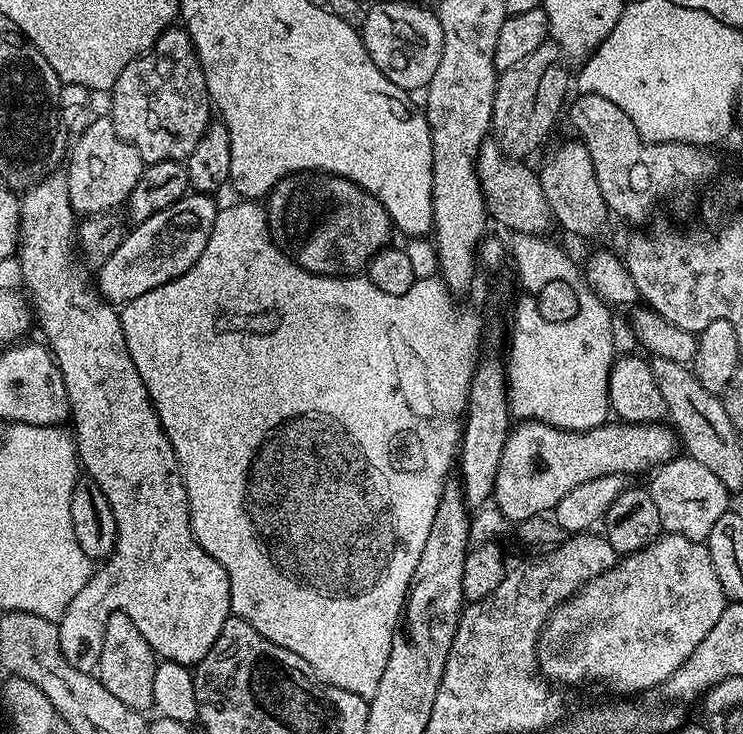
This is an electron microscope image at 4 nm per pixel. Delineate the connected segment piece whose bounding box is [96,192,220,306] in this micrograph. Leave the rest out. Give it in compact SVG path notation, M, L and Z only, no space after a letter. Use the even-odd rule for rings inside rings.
M187 193L183 198L150 218L137 223L125 235L114 254L97 269L97 291L109 304L122 306L143 299L166 282L174 281L193 268L209 241L219 205L207 193Z

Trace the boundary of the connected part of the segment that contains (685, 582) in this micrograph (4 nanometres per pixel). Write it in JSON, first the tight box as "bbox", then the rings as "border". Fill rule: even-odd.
{"bbox":[536,534,725,694],"border":[[[664,534],[641,552],[627,553],[615,568],[594,577],[554,609],[539,629],[536,663],[539,671],[557,685],[601,680],[624,692],[620,694],[644,694],[647,688],[659,689],[674,670],[694,654],[694,646],[698,646],[698,642],[710,634],[714,622],[722,618],[725,603],[722,582],[718,582],[718,574],[714,574],[707,543]]]}

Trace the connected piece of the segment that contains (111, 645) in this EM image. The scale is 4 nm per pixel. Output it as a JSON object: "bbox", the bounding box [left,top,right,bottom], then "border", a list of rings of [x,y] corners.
{"bbox":[98,612,158,713],"border":[[[121,612],[108,616],[100,637],[100,662],[98,678],[114,698],[118,698],[135,712],[147,713],[154,705],[156,665],[158,657],[152,647],[142,638],[142,633],[130,618]]]}

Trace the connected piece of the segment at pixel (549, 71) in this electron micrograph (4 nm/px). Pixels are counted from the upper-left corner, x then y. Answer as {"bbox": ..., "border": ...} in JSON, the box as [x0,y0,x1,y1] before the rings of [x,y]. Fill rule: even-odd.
{"bbox":[492,42,570,158],"border":[[[549,42],[538,46],[534,54],[529,54],[518,62],[518,66],[510,66],[510,70],[499,73],[496,78],[496,93],[494,94],[494,110],[492,111],[492,132],[495,143],[500,145],[501,150],[506,155],[513,158],[528,158],[532,151],[547,138],[552,132],[552,127],[556,124],[556,119],[560,116],[560,107],[564,104],[564,95],[570,88],[570,72],[564,69],[566,57],[563,50],[555,44]]]}

